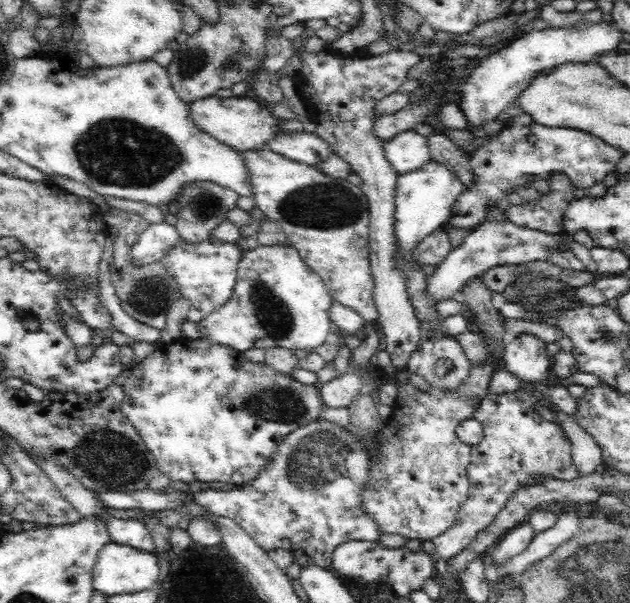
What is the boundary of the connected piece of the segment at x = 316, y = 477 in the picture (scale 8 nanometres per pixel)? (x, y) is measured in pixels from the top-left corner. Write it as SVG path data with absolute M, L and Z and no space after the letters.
M320 417L294 430L294 433L288 433L278 443L269 464L252 481L234 485L231 490L202 489L188 494L173 488L169 488L168 492L142 489L131 493L101 491L96 492L95 496L99 497L104 506L118 510L174 510L178 506L186 507L194 502L202 506L207 514L234 519L260 548L283 548L291 552L295 563L301 567L316 565L335 573L332 559L333 550L337 546L354 540L379 541L383 535L375 520L360 508L359 490L367 482L368 462L370 457L367 454L367 445L356 430L351 430L348 420L345 423L335 423Z

